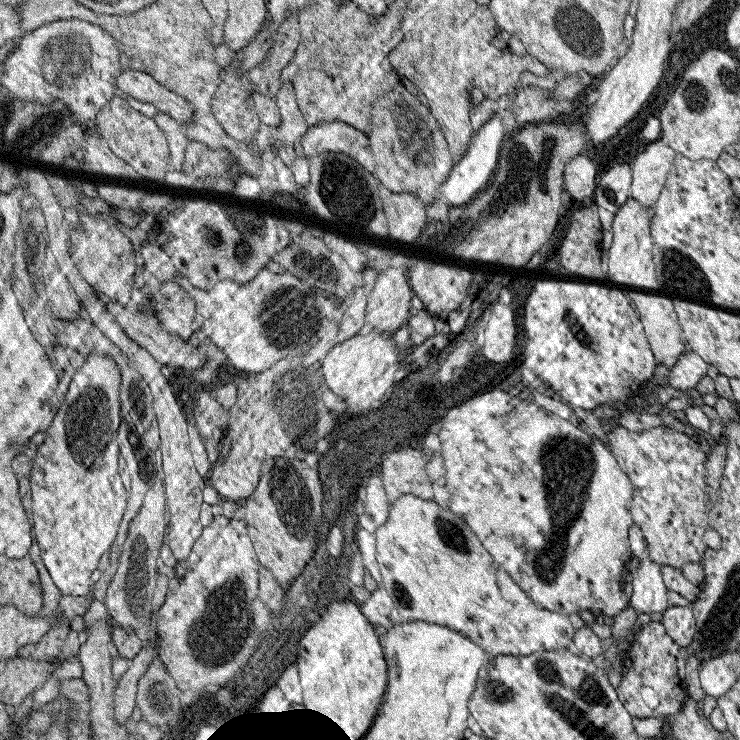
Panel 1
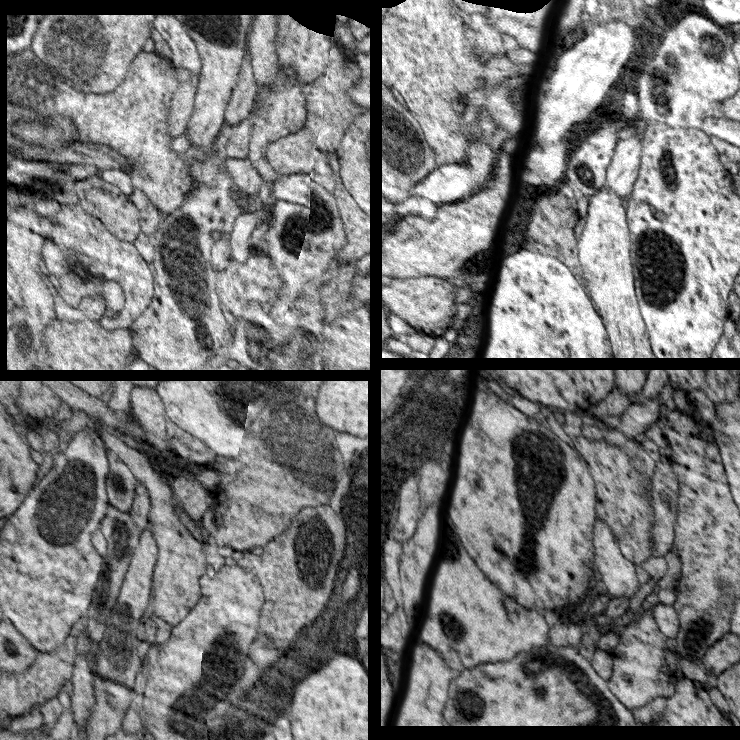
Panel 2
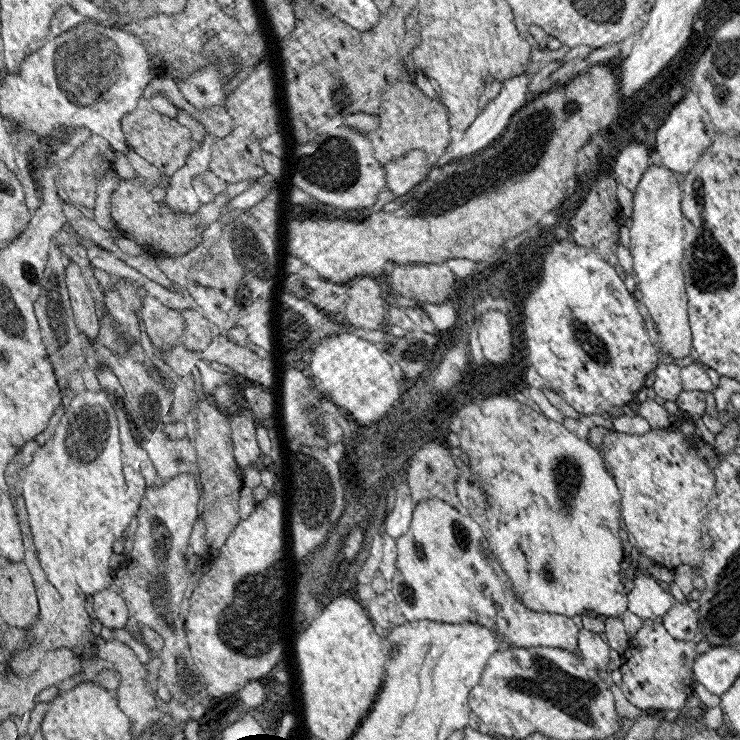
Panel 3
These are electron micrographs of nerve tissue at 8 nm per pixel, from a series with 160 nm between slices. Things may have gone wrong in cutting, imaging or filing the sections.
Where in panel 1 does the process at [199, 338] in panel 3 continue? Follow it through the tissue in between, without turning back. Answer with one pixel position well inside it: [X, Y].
[178, 312]

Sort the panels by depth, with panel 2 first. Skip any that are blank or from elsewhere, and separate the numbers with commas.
2, 1, 3

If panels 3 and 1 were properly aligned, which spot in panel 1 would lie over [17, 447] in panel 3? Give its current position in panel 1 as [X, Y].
[36, 449]

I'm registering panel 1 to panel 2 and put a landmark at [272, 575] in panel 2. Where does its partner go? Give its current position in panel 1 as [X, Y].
[249, 527]

